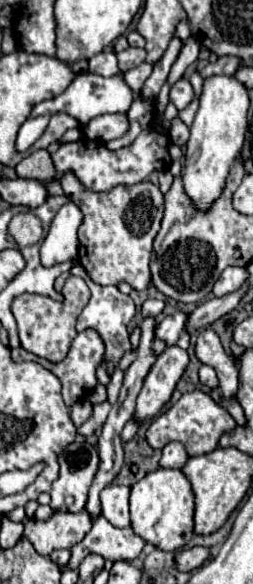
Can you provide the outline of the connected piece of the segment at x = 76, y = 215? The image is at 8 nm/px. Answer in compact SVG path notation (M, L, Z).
M67 202L53 222L51 232L41 244L41 262L43 266L55 266L59 262L77 260L77 228L83 222L81 208L75 202Z

